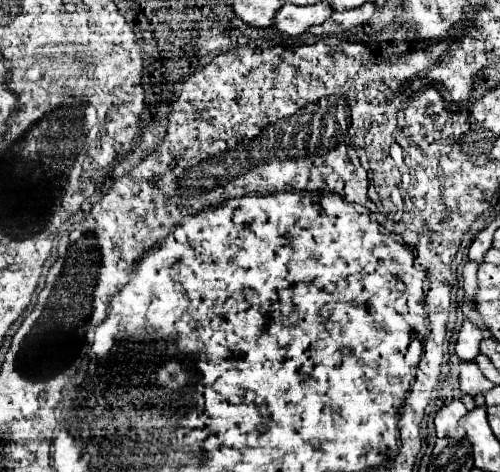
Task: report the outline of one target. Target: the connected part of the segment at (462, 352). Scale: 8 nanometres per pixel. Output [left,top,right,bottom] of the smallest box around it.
[456,321,484,361]

